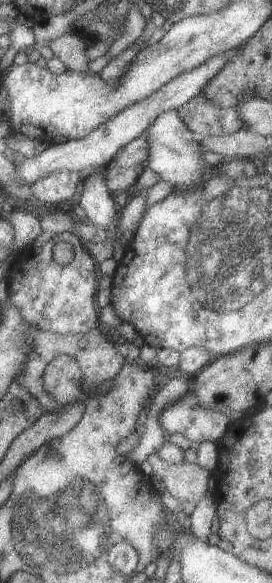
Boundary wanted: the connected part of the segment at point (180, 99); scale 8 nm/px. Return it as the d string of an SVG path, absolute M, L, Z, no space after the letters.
M235 48L235 51L229 53L217 54L217 56L209 58L207 62L203 62L201 66L195 66L193 70L184 72L181 76L171 78L163 88L156 90L150 97L145 98L145 100L140 100L138 103L125 108L123 112L114 116L113 119L95 131L90 132L89 135L81 139L71 139L66 143L58 144L54 142L52 147L43 152L41 156L26 158L21 166L17 167L21 184L35 186L43 176L53 174L53 172L82 172L85 174L90 173L93 169L106 169L106 166L111 162L112 158L115 157L126 144L129 144L132 140L135 140L135 138L139 138L141 134L144 134L147 127L151 126L151 124L157 120L159 114L176 112L180 106L183 106L203 91L205 84L223 68L224 64L227 64L227 60L230 60L237 50L239 50L239 48Z

